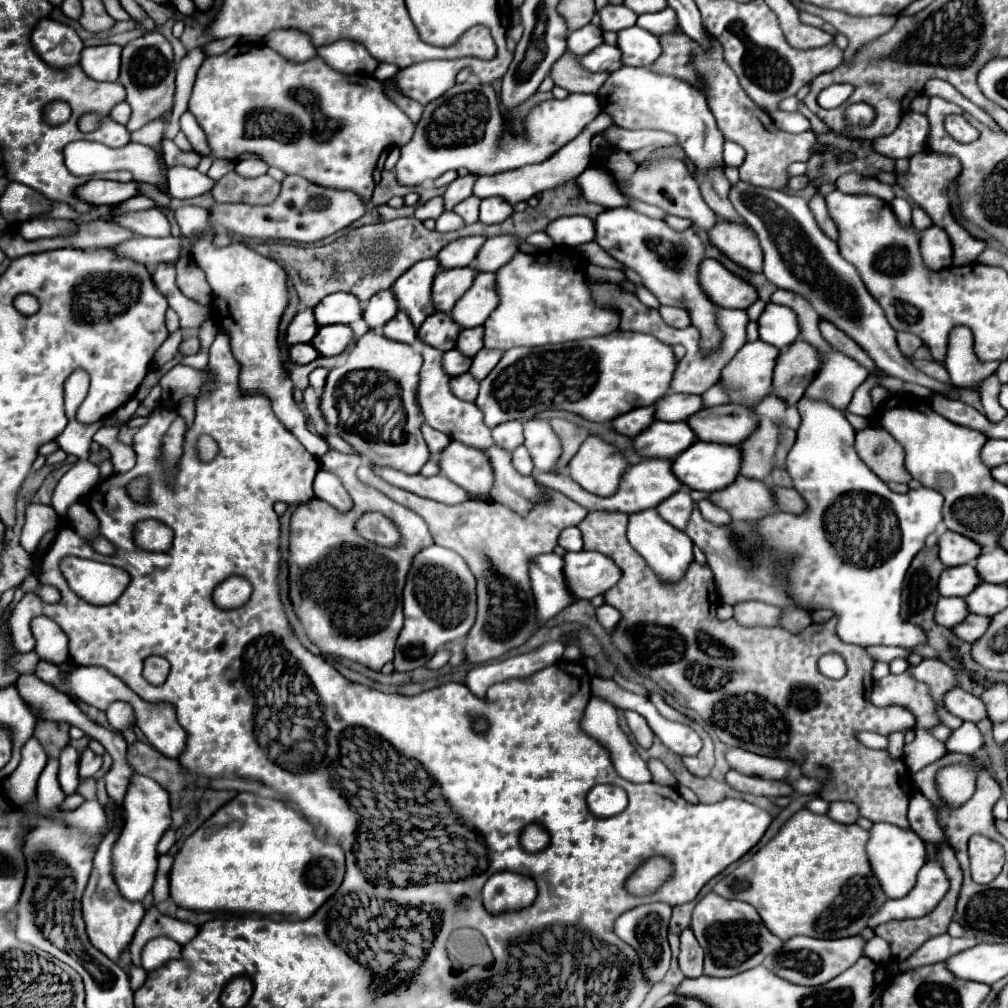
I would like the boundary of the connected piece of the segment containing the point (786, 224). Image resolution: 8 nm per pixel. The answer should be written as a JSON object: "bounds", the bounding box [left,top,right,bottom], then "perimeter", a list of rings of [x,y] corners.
{"bounds":[730,181,954,393],"perimeter":[[[738,181],[730,189],[730,201],[738,215],[750,223],[750,227],[754,227],[756,235],[760,237],[764,251],[764,275],[774,281],[776,287],[800,293],[810,299],[820,317],[832,321],[838,329],[850,335],[870,355],[876,367],[886,371],[890,377],[924,385],[934,393],[950,393],[954,389],[952,383],[936,381],[918,371],[898,351],[896,331],[890,327],[882,307],[872,299],[858,271],[846,259],[842,259],[838,245],[822,233],[806,199],[796,193],[764,189],[746,181]]]}

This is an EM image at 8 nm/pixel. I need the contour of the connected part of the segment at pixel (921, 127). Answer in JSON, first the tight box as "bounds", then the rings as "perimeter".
{"bounds":[872,113,930,159],"perimeter":[[[904,113],[900,125],[884,137],[872,141],[872,149],[890,159],[908,159],[926,147],[930,123],[926,115]]]}

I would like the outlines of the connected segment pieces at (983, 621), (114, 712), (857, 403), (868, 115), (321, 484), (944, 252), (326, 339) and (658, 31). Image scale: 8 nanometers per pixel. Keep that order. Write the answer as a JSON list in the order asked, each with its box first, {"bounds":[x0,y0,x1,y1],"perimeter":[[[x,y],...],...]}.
[{"bounds":[952,613,990,643],"perimeter":[[[970,613],[962,625],[954,627],[952,631],[960,637],[960,639],[966,639],[968,643],[976,643],[988,629],[990,625],[990,617],[982,617],[982,615],[974,615]]]},{"bounds":[106,701,136,731],"perimeter":[[[124,701],[112,703],[108,707],[108,711],[106,711],[106,717],[108,717],[110,725],[116,731],[124,731],[124,729],[136,725],[136,713],[134,713],[134,709],[128,703],[124,703]]]},{"bounds":[846,375,878,417],"perimeter":[[[870,375],[856,391],[854,391],[854,397],[852,401],[848,403],[846,407],[846,413],[854,413],[854,415],[860,415],[860,417],[870,417],[874,407],[872,407],[872,401],[870,401],[870,389],[874,389],[878,385],[878,377]]]},{"bounds":[846,103,874,123],"perimeter":[[[855,103],[846,109],[846,119],[850,123],[870,123],[872,117],[874,117],[874,109],[866,103]]]},{"bounds":[314,469,352,511],"perimeter":[[[320,469],[314,479],[314,493],[318,499],[328,501],[330,505],[338,507],[340,511],[348,511],[352,507],[352,499],[348,491],[344,489],[342,481],[336,475],[330,475],[330,471]]]},{"bounds":[920,225,952,269],"perimeter":[[[932,225],[920,235],[920,251],[924,257],[924,263],[934,269],[948,269],[952,267],[952,243],[944,229]]]},{"bounds":[312,323,354,357],"perimeter":[[[338,323],[338,325],[320,327],[318,335],[312,341],[314,341],[314,347],[318,347],[322,357],[330,357],[330,355],[342,353],[350,345],[352,337],[354,337],[352,329],[348,325]]]},{"bounds":[636,7,678,37],"perimeter":[[[666,7],[664,11],[658,11],[658,13],[644,13],[644,15],[640,15],[636,25],[646,29],[646,31],[650,31],[652,35],[658,35],[658,37],[678,31],[676,13],[670,7]]]}]

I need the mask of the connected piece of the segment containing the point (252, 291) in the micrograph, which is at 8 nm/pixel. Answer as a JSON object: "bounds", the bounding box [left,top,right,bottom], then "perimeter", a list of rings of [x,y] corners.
{"bounds":[176,207,332,457],"perimeter":[[[178,207],[176,221],[186,237],[192,239],[192,261],[206,273],[206,281],[212,287],[214,309],[220,317],[220,329],[230,337],[230,347],[240,363],[240,391],[244,395],[266,395],[272,403],[274,415],[292,431],[298,441],[314,455],[322,457],[332,447],[326,437],[310,433],[306,417],[300,405],[292,397],[292,381],[280,361],[278,325],[288,307],[290,295],[286,287],[286,271],[270,257],[264,257],[244,243],[230,243],[228,247],[216,247],[216,231],[210,223],[208,211],[202,207]]]}

